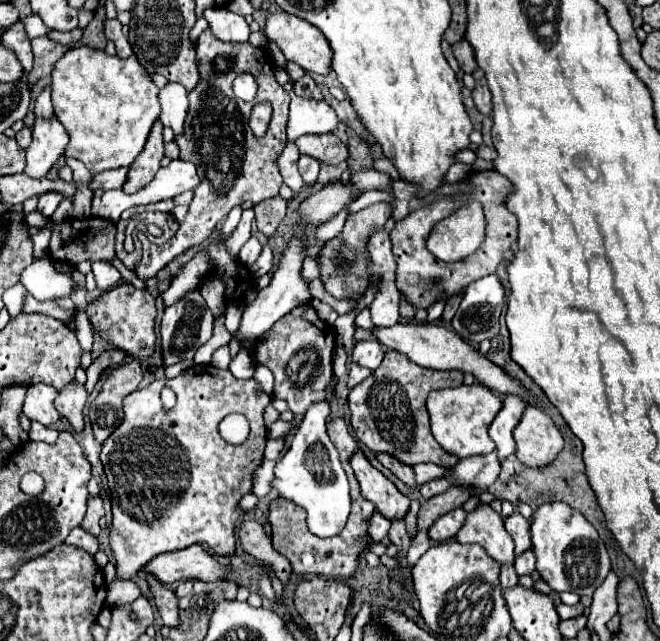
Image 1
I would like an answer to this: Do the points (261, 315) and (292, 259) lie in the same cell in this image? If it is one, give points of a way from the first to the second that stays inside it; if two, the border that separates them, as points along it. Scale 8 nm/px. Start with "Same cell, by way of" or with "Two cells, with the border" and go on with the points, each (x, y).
Same cell, by way of (281, 287)

